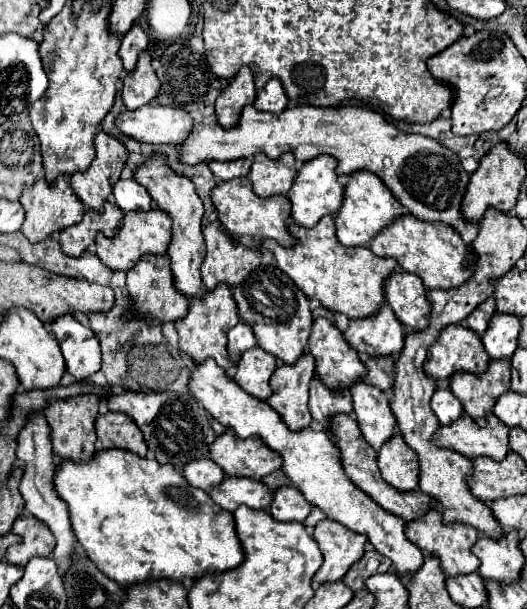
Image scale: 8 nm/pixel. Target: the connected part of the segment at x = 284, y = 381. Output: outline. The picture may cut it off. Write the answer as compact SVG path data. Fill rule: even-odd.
M304 354L296 364L278 366L270 378L272 396L266 402L292 432L312 424L312 414L308 412L308 384L312 376L314 360L310 354Z

